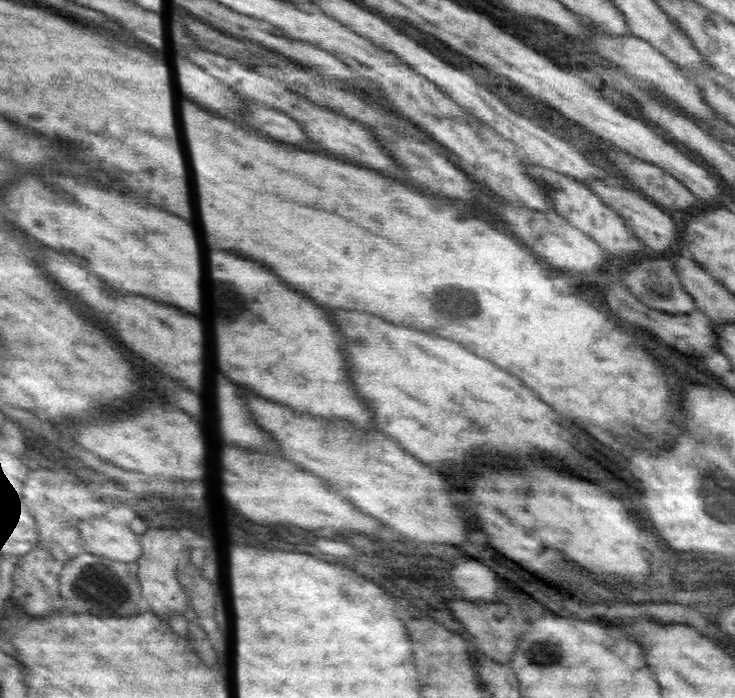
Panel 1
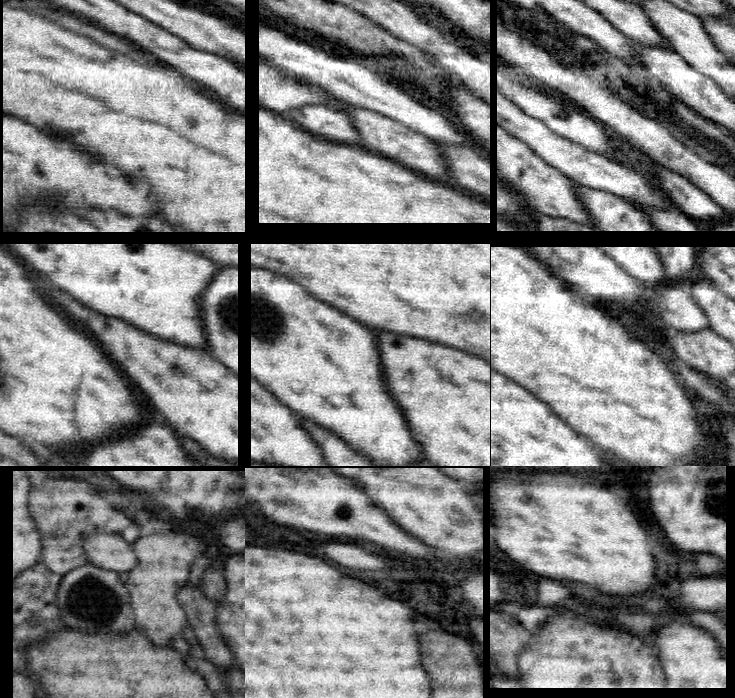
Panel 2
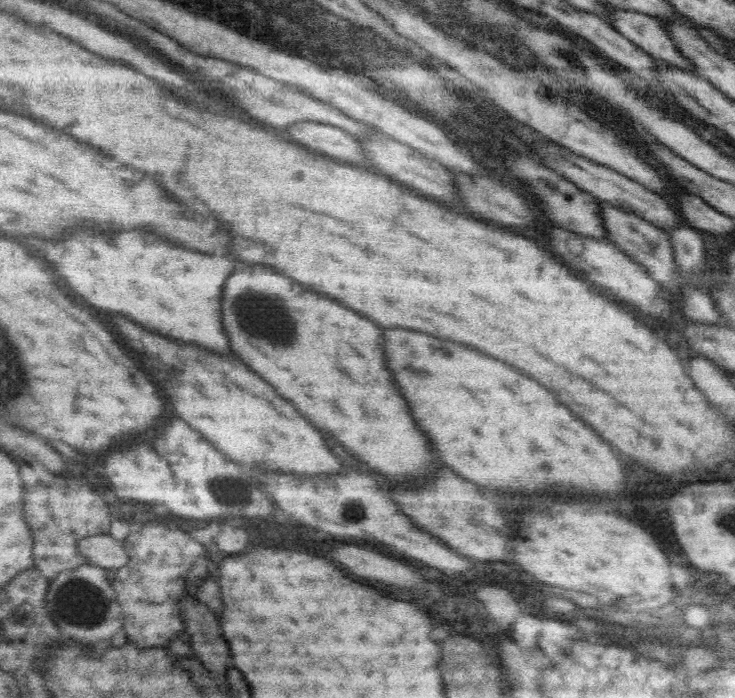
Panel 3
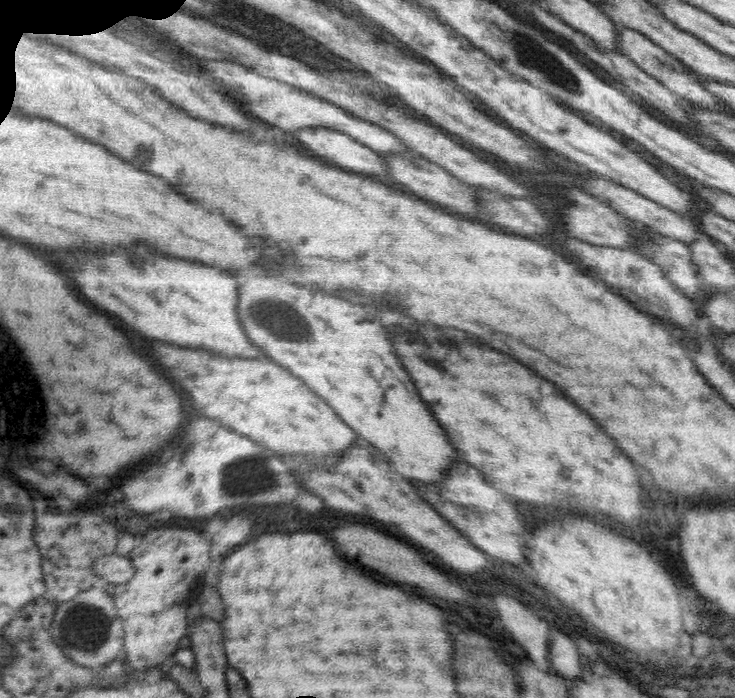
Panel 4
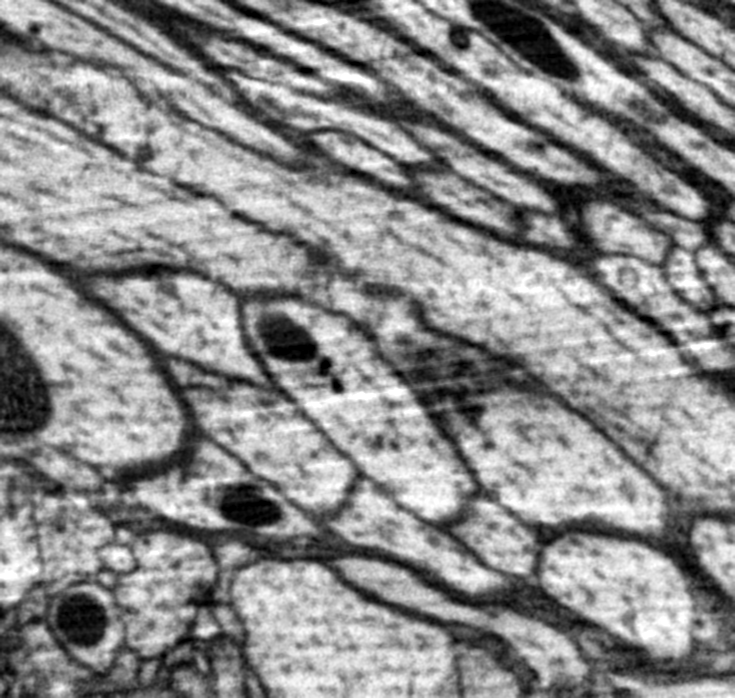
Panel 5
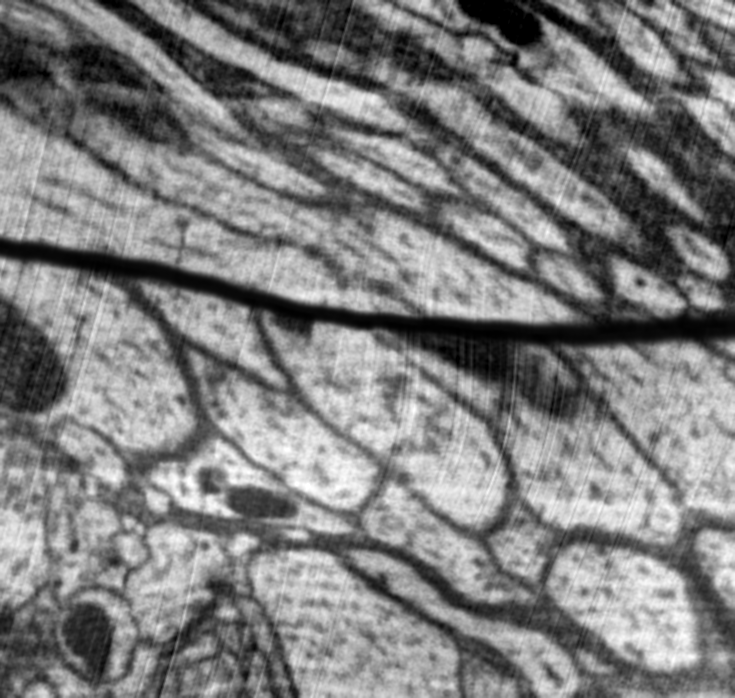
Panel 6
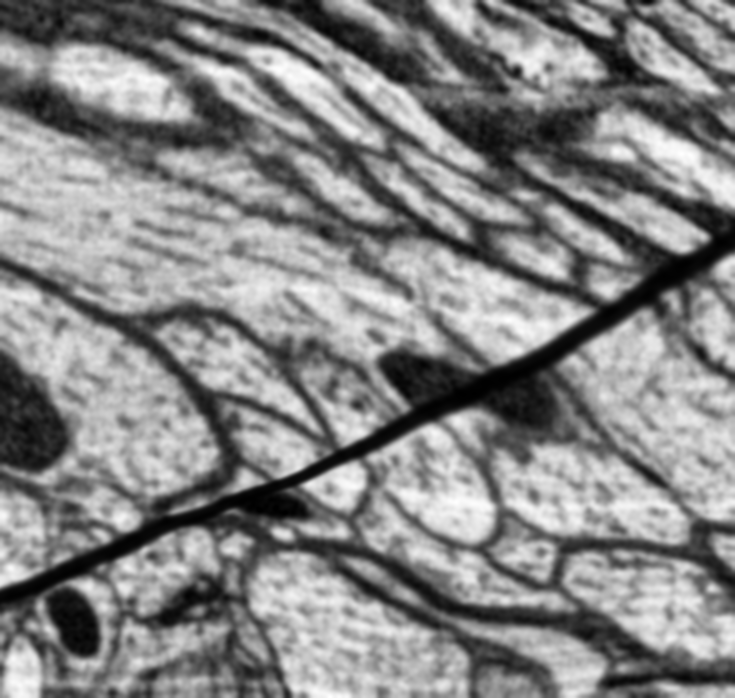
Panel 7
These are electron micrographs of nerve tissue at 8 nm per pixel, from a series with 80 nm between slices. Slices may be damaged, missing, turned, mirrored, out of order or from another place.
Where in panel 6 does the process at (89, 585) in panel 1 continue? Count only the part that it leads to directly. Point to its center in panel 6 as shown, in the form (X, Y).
(95, 633)

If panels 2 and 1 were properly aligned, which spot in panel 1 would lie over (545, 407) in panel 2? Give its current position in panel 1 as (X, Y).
(537, 394)

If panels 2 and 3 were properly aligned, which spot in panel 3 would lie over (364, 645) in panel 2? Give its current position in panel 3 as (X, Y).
(371, 643)

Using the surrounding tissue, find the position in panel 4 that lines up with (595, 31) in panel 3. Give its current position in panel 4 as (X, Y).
(585, 44)

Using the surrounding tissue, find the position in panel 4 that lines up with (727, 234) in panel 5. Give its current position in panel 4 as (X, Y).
(732, 236)

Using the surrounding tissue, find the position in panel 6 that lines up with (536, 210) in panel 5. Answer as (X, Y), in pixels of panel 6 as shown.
(527, 230)

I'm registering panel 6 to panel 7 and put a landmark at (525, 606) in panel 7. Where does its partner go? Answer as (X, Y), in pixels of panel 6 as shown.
(518, 612)

